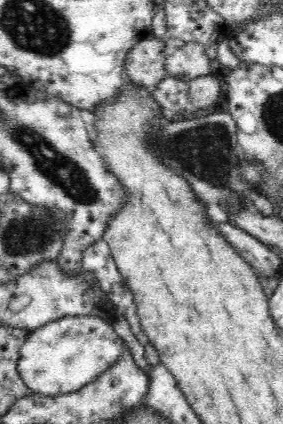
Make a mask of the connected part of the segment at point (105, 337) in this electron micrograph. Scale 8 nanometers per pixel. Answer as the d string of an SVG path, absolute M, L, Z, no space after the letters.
M91 314L63 316L63 318L57 318L29 333L20 348L18 373L29 390L35 394L43 394L43 396L71 394L71 392L82 390L83 386L93 382L103 371L111 367L125 347L127 347L125 341L113 331L113 326L104 322L100 317Z

